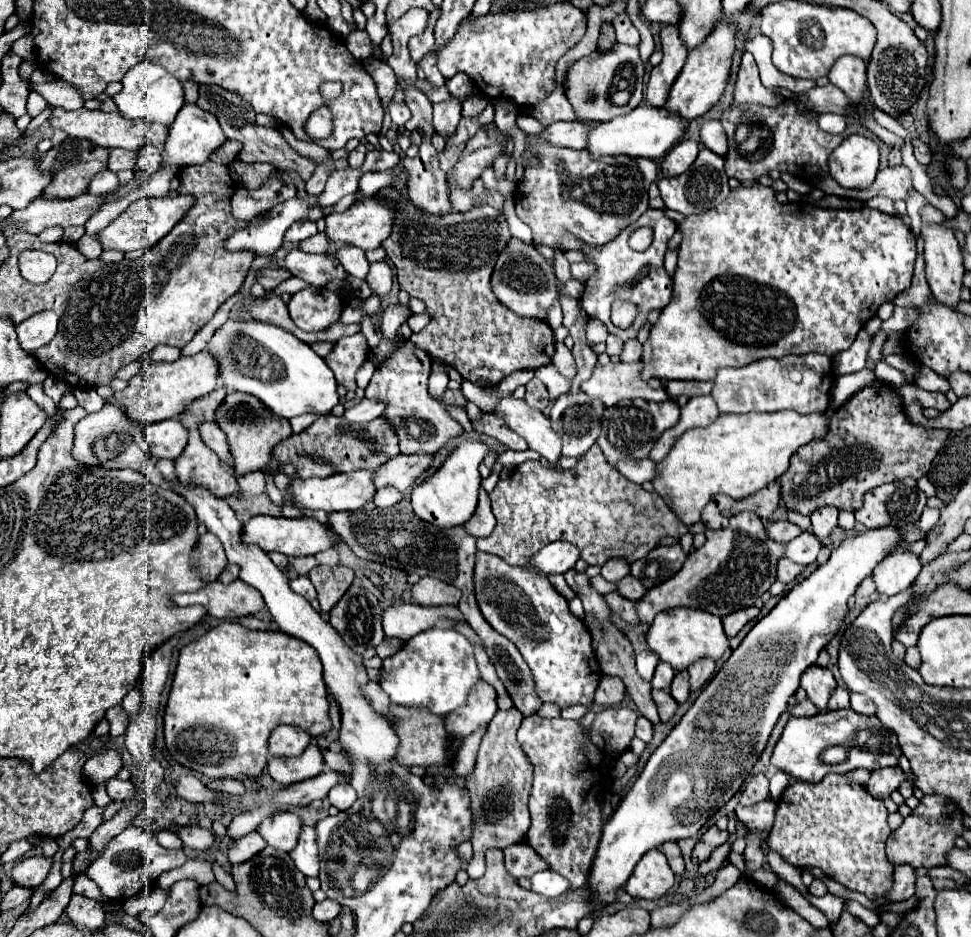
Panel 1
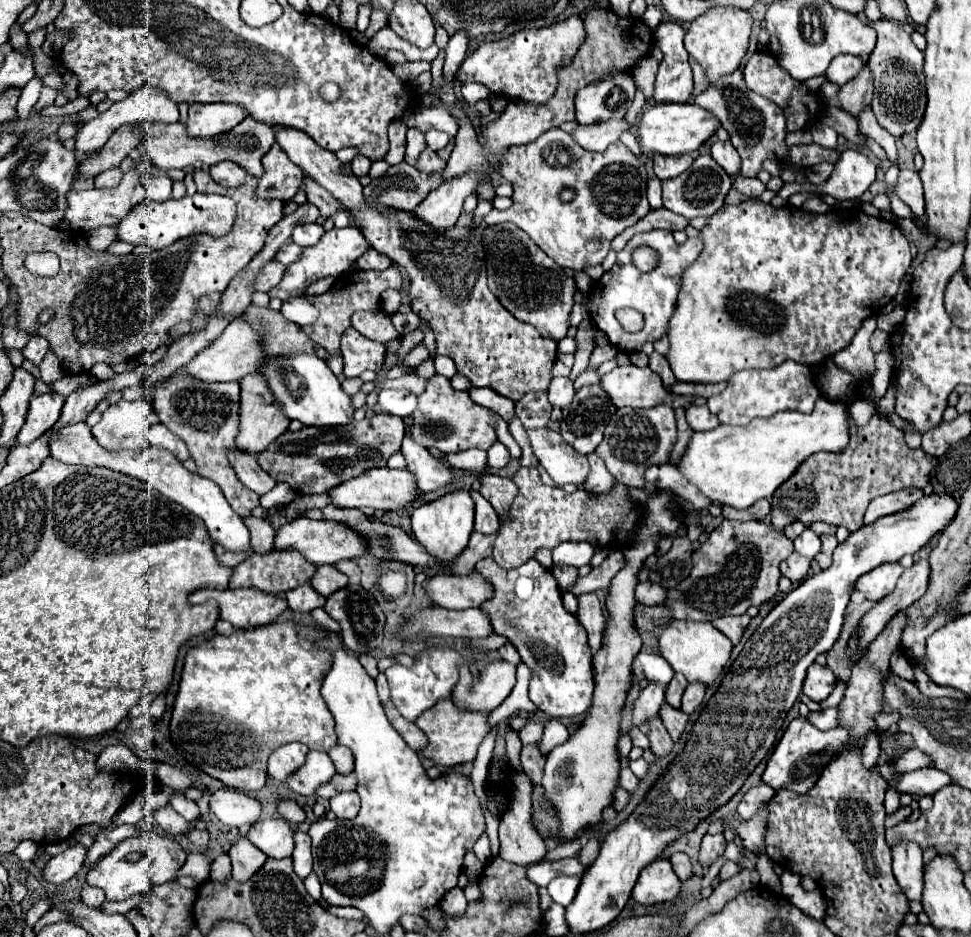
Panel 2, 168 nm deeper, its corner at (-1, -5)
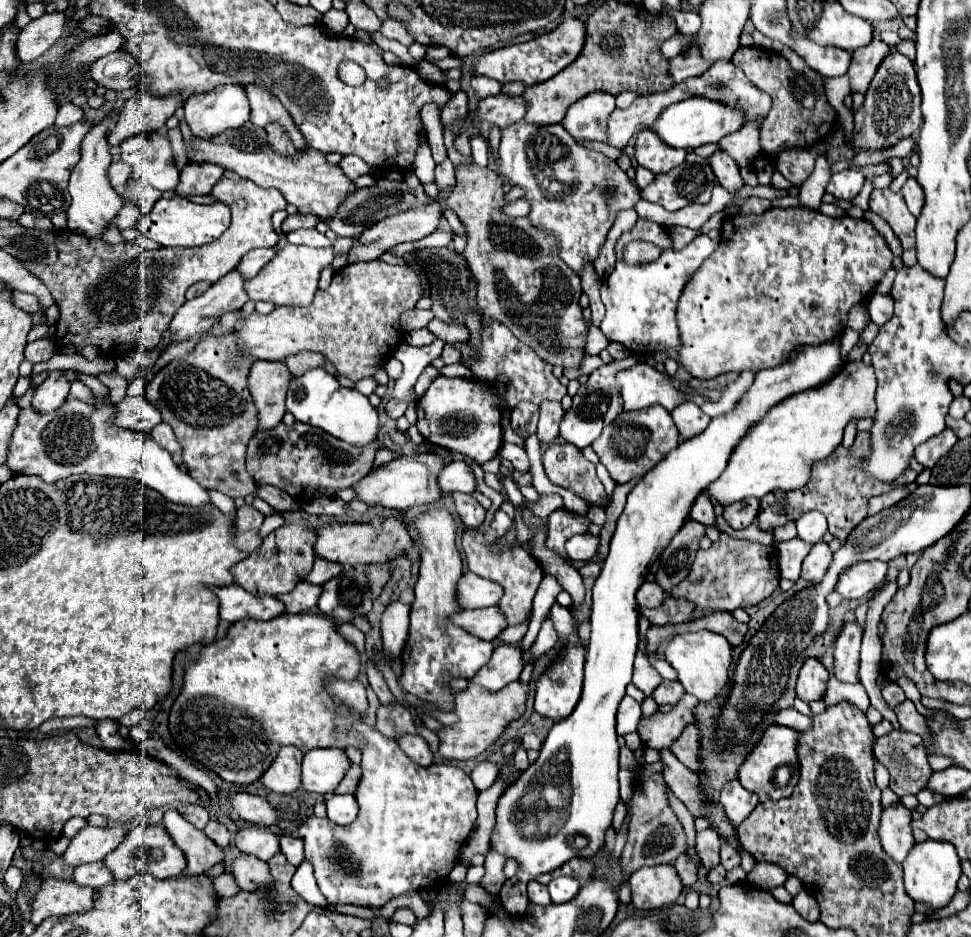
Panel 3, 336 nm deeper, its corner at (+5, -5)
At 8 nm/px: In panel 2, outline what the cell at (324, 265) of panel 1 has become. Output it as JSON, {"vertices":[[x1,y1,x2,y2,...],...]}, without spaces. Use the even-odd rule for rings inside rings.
{"vertices":[[270,261,270,263,264,265,264,269,262,269,262,273,258,275,254,287,256,287,258,291,268,291,270,287,274,287,274,285,278,285,278,283,282,281,282,275,284,275,284,273,286,273,286,265,278,263,278,261]]}

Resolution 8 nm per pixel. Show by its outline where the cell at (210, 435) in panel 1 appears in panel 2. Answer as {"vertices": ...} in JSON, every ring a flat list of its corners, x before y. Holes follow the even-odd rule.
{"vertices":[[228,449,226,453,228,453,228,459,236,471,236,477,254,493,264,495,276,485,276,481,270,479,270,475,260,469,260,465,256,463,256,457,246,455,242,451,234,451,234,449]]}

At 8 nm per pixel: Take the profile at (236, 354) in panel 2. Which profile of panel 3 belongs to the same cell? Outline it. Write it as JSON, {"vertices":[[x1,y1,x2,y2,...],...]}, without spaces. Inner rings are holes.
{"vertices":[[380,259,370,261,370,263,352,263,336,271,328,289,316,291,312,305,276,307,270,315,254,313,244,323,238,325,236,337,240,345,246,345,250,349,250,355,254,359,284,361,286,357,298,351,316,351,316,353,322,353,326,359,330,359,344,377,352,381,360,381,384,369,384,363,388,361,388,353,392,355,392,351,404,341,404,331,400,329,400,315,404,311,414,309,422,295,424,295,424,289,422,289,420,277,410,265,402,265,402,267,388,265]]}

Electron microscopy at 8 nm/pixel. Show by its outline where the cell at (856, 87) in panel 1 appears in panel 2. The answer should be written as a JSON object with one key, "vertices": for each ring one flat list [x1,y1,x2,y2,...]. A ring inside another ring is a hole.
{"vertices":[[838,55,838,59,834,59,834,63,830,63,828,71,826,71,826,79,830,83,836,83,836,85,844,85,848,83,850,79,854,79,860,69,862,69,862,59,860,57,854,57,854,55]]}

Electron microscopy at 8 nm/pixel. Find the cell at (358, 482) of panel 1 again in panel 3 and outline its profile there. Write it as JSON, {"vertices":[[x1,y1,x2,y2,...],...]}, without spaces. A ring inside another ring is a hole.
{"vertices":[[424,453,424,455,410,455,390,461,388,465,378,467,368,477,364,477,360,483,354,485,358,491,358,501,364,501,368,505,384,505,390,509,410,509,414,505,428,505,440,499,442,489,438,485,438,473,444,467,444,459,436,453]]}

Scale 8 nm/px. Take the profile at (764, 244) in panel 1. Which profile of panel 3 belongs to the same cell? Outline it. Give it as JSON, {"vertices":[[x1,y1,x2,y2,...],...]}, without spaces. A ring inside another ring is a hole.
{"vertices":[[792,207,792,209,768,209,762,215,744,215,744,217,736,215,736,217,724,219,720,247,702,263,702,267,696,271,696,275,684,287,682,297,678,301,676,319,678,319,678,327,680,327,680,339,682,339,678,359,686,367,686,371,690,371,692,377,698,377,698,379,712,379,712,377,716,377,720,373,728,373,728,371,740,373,740,371,760,371,760,369,776,367,776,365,784,363,796,347,820,345,822,341,830,341,836,335,840,337,846,329,848,309,854,303,864,301,864,297,884,277,884,271,888,271,892,267,892,259,894,259,892,251,888,249,886,241,876,233,876,229,868,221,852,219,848,215,844,215,840,219,832,219,832,217,826,217,820,211,814,211,808,207]]}

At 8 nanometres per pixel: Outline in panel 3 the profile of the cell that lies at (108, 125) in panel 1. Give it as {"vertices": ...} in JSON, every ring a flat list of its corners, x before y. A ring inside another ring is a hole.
{"vertices":[[246,123,236,131,224,131,224,135,218,135,216,139,196,139,194,143,196,149,186,151,190,159,218,163,260,187,276,187,282,191,288,203,298,207,298,213,312,213,318,219,334,217,344,199,356,191,356,185,340,171,338,165,328,165,324,153,306,147,304,151,296,151,292,157,278,155,268,145,266,131,262,127,254,127,252,123]]}

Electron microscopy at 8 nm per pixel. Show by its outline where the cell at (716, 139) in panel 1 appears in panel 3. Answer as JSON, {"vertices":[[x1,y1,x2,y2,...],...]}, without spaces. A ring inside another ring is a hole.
{"vertices":[[716,151,712,157,710,157,710,167,714,171,714,175,718,177,720,185,730,191,730,193,736,193,744,181,740,177,740,171,738,171,738,165,722,151]]}

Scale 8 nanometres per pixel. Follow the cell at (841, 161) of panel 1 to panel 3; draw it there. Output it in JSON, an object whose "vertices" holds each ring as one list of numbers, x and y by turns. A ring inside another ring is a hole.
{"vertices":[[846,169,846,171,832,175,832,179,826,187,826,193,834,195,836,199,842,199,842,201,852,201,860,193,862,185,864,185,864,175,860,171]]}

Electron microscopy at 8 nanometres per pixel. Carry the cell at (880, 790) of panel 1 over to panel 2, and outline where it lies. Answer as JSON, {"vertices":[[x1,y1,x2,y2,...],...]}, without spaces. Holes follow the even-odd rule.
{"vertices":[[928,767,928,769,918,769,912,773,904,773,898,779,890,781,888,787,896,789,900,795,910,793,910,795,934,795,938,789,944,785,950,785,950,777,942,775,942,771]]}

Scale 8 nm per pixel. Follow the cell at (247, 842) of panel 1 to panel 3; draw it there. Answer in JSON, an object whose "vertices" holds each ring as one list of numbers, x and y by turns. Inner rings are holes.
{"vertices":[[240,855,232,865,232,875,240,889,258,891,260,887,272,887,272,875,268,871,268,863,250,855]]}

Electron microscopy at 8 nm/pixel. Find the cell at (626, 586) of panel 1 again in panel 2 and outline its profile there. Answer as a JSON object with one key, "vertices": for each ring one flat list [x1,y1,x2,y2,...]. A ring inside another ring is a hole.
{"vertices":[[638,583,636,585,636,601,642,605,660,605,666,599,666,589,656,583]]}

